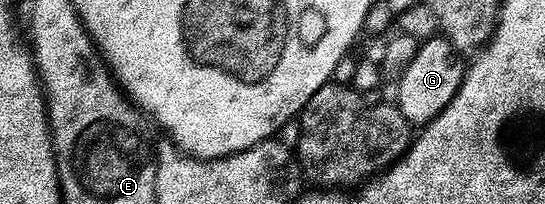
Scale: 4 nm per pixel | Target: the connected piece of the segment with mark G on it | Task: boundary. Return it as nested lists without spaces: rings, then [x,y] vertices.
[[[437,37],[423,40],[414,61],[410,61],[406,73],[402,73],[402,77],[395,84],[395,106],[399,107],[402,117],[406,117],[408,123],[429,123],[431,119],[438,117],[438,113],[442,113],[442,109],[446,109],[446,105],[450,105],[454,93],[458,93],[465,70],[465,60],[460,52],[452,48],[448,39]]]

